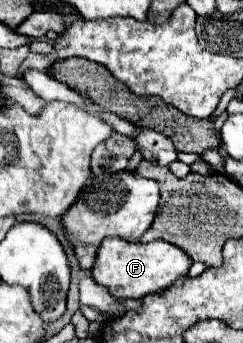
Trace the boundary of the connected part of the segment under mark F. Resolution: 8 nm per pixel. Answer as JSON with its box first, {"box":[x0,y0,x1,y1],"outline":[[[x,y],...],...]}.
{"box":[91,238,191,298],"outline":[[[105,238],[97,250],[91,276],[97,284],[105,286],[115,298],[145,298],[151,292],[169,288],[177,278],[185,276],[191,268],[191,258],[173,244],[167,242],[149,242],[149,244],[131,244],[119,238]]]}

